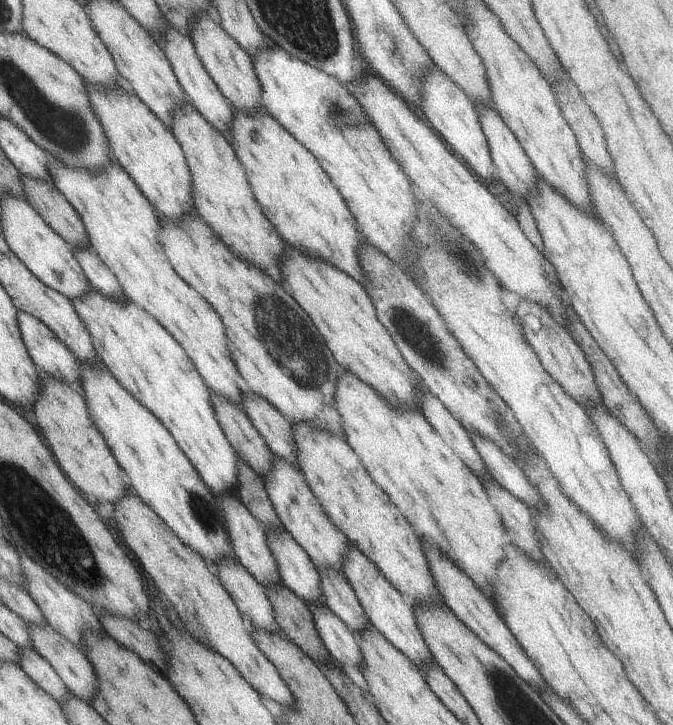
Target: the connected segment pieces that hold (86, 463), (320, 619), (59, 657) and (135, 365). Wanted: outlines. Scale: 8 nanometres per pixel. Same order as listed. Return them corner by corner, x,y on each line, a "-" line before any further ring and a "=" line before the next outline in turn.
40,376
40,380
39,397
33,404
34,416
59,467
84,497
92,496
98,502
120,500
130,491
127,478
92,422
85,396
62,379
=
309,604
309,609
325,649
339,662
340,668
364,690
366,682
360,675
361,652
356,634
326,604
=
28,623
27,629
32,648
44,660
50,663
56,674
62,679
70,693
78,698
87,700
91,704
91,698
97,688
97,680
94,674
94,667
86,658
86,655
75,644
66,640
59,632
56,632
50,625
=
89,288
85,295
70,300
76,314
90,333
95,352
103,366
168,429
180,450
188,457
204,484
214,495
235,494
238,456
216,420
209,388
180,343
149,312
137,307
125,297
116,300

